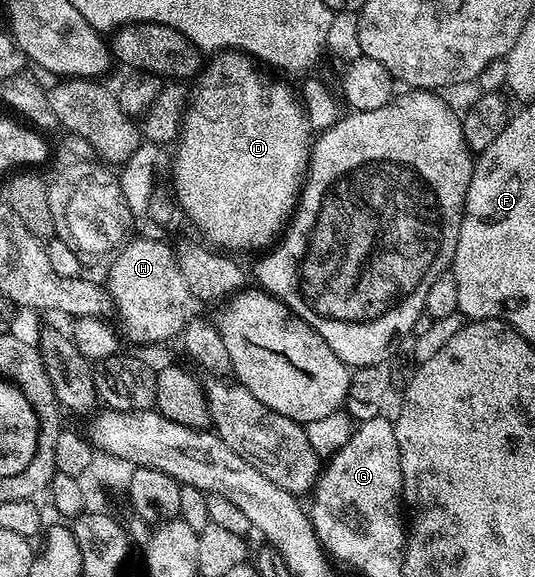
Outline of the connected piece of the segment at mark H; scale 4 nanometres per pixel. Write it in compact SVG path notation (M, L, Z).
M136 236L114 254L115 262L107 273L105 288L111 297L114 316L119 316L118 332L124 342L155 345L180 336L189 320L187 304L193 298L175 262L175 250L166 240L154 241Z

